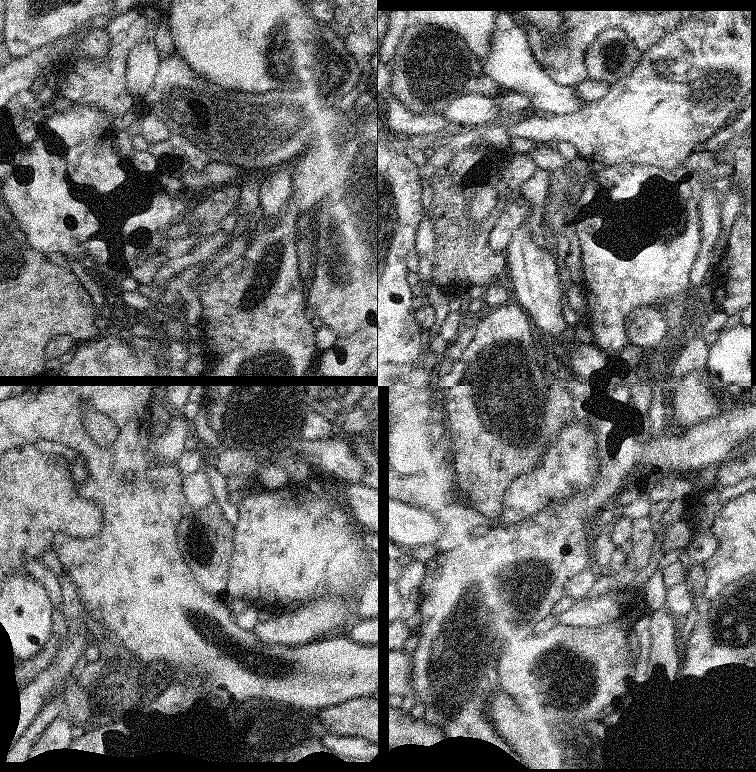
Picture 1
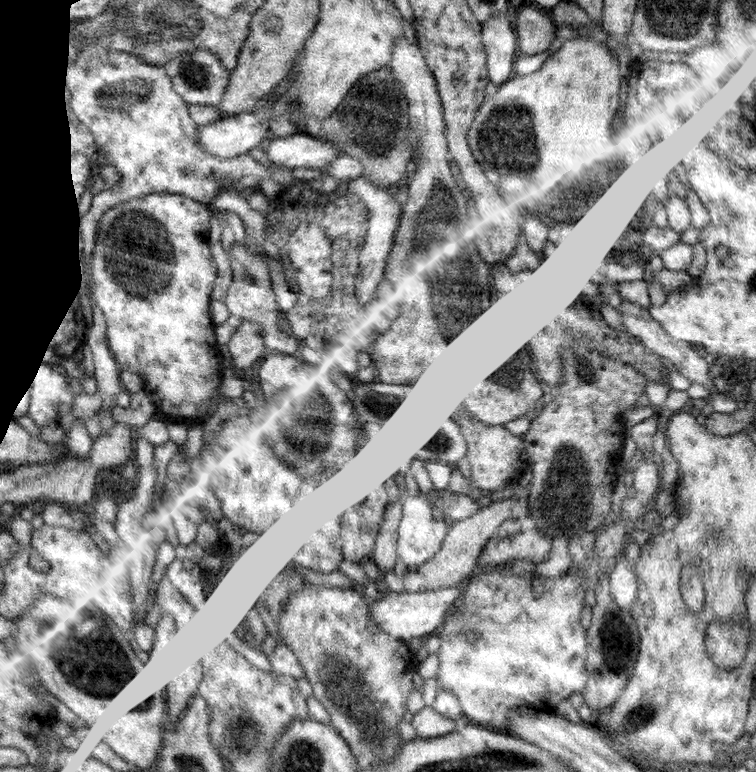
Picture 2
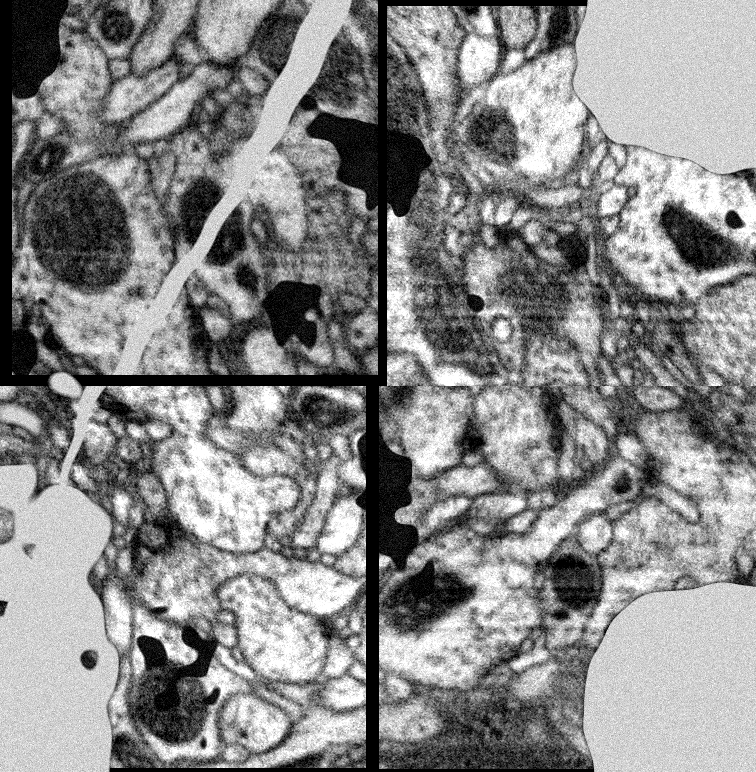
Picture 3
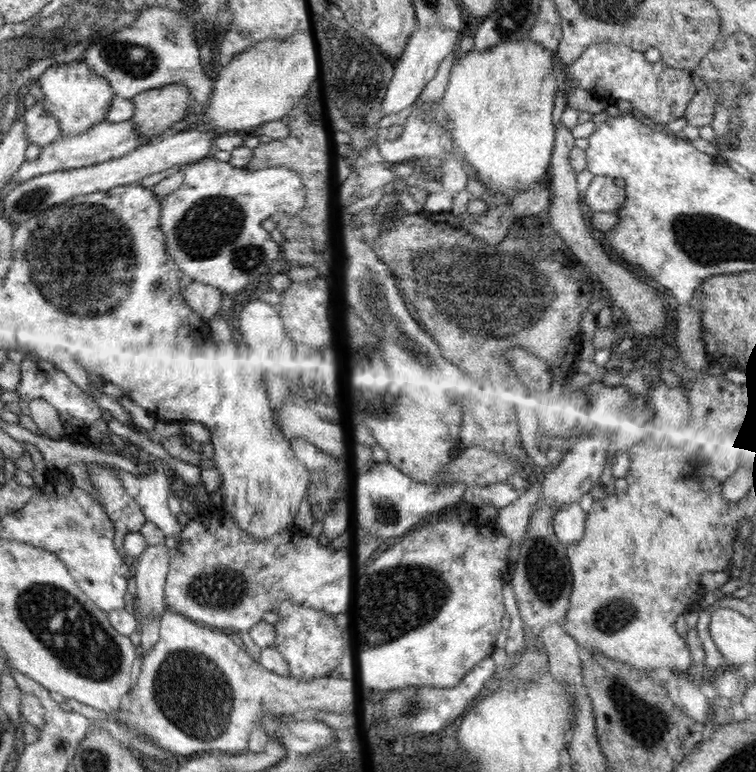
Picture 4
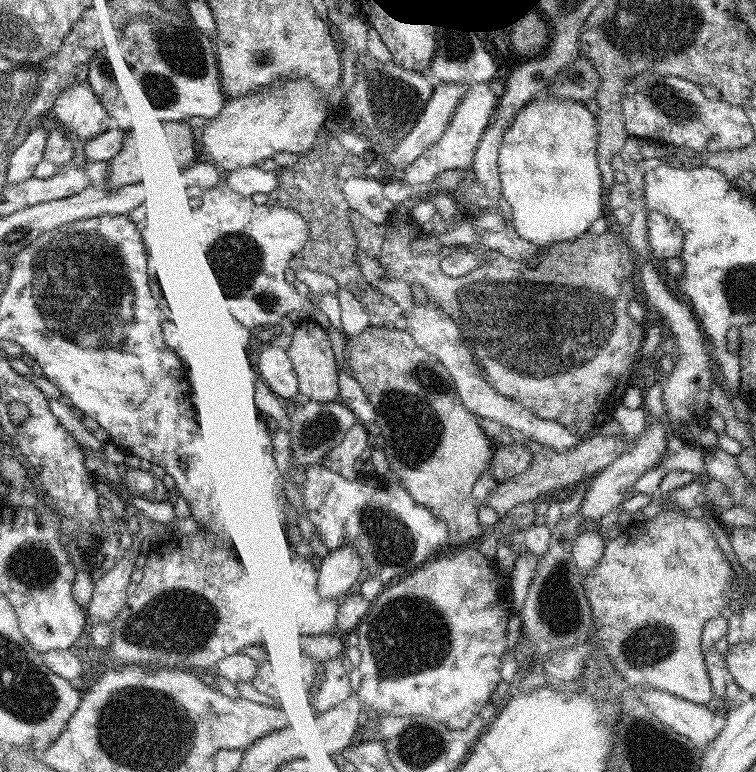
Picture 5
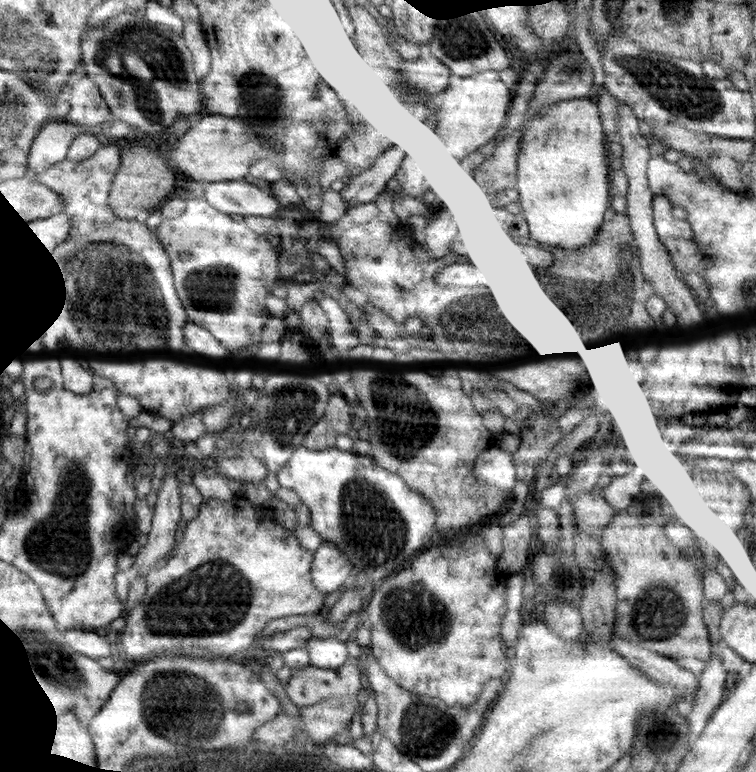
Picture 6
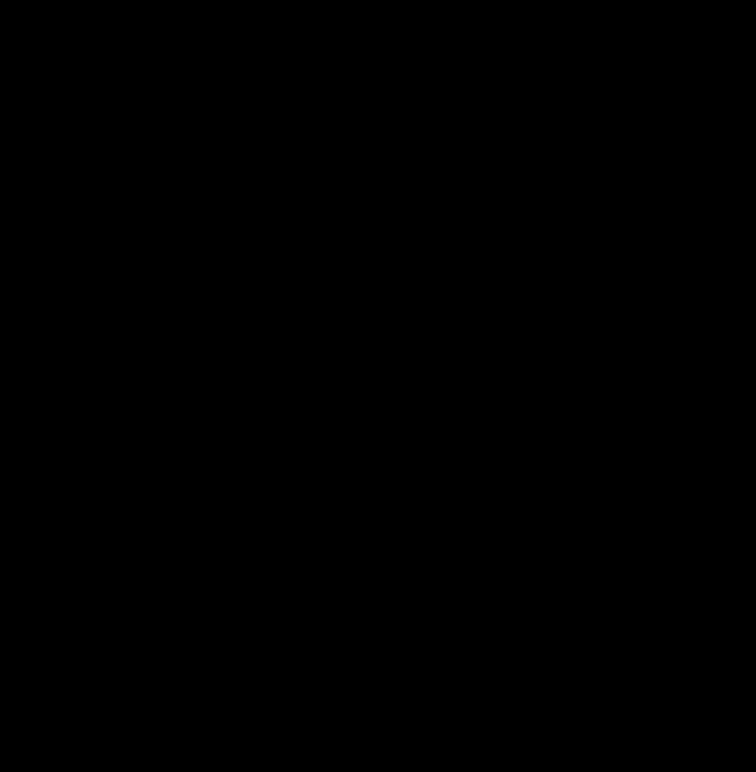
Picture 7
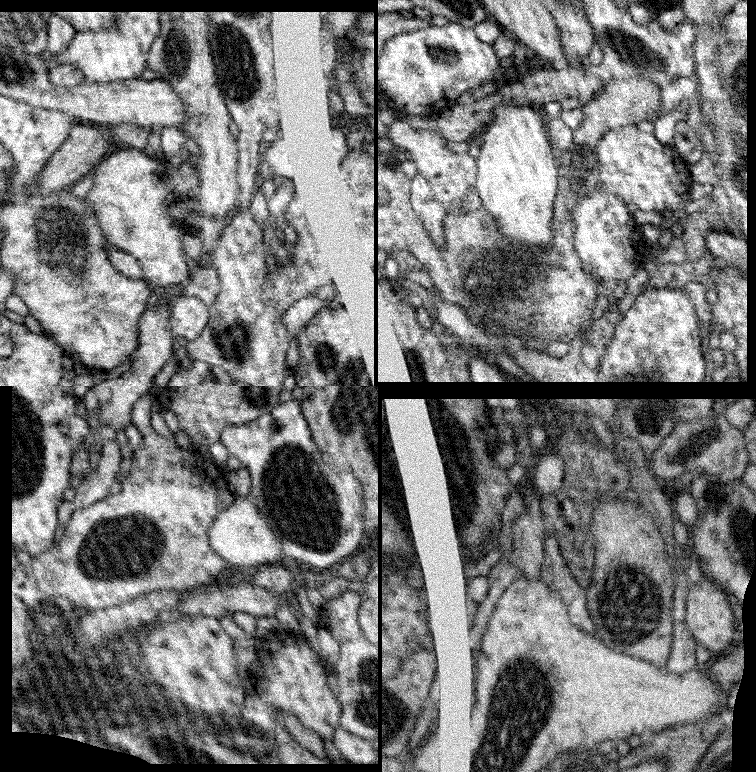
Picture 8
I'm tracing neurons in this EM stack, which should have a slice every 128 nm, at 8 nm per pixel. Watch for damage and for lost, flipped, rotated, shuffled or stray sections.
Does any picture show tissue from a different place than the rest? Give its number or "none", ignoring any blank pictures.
none

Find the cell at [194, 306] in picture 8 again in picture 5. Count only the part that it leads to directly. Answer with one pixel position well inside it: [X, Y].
[274, 364]

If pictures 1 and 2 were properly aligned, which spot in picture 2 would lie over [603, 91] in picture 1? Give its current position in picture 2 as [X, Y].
[210, 118]

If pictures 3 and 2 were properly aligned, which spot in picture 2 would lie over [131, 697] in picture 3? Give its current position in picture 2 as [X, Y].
[194, 722]

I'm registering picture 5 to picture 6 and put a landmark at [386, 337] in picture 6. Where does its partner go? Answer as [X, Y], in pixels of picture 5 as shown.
[398, 319]

